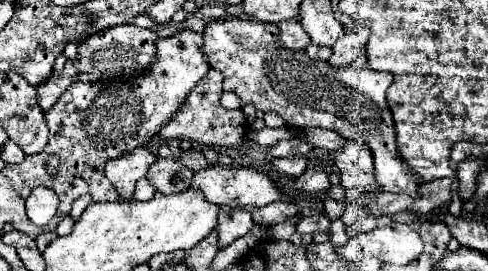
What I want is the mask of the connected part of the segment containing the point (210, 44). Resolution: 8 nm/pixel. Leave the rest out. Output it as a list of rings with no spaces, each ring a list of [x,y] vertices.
[[[228,16],[214,22],[208,22],[202,32],[202,52],[208,58],[208,64],[224,74],[224,90],[236,92],[240,98],[240,104],[252,104],[256,110],[262,112],[274,112],[284,118],[288,126],[296,128],[328,128],[338,134],[342,134],[348,140],[362,140],[370,146],[376,166],[376,180],[378,190],[382,192],[406,192],[410,196],[418,196],[418,186],[422,178],[418,178],[406,162],[400,158],[396,148],[396,132],[394,132],[394,120],[392,112],[386,104],[386,90],[392,84],[392,74],[388,72],[376,72],[370,68],[346,68],[346,70],[334,70],[328,62],[318,62],[308,58],[304,52],[286,50],[278,46],[278,26],[268,22],[250,22],[244,18]]]

